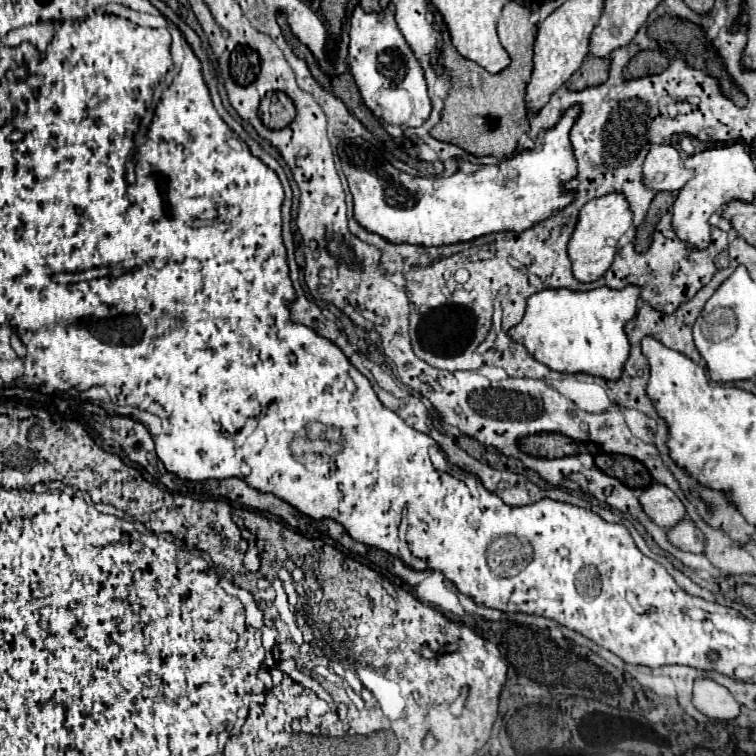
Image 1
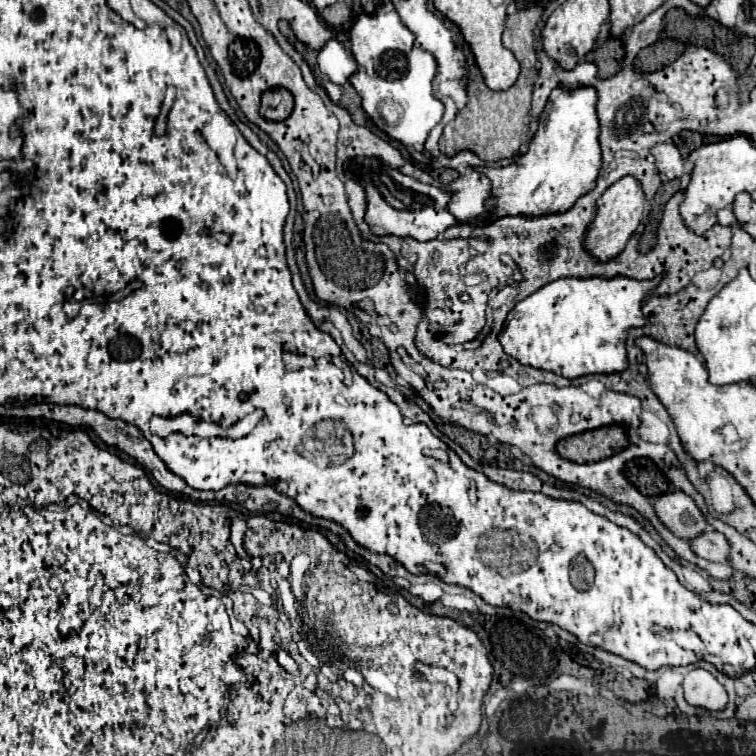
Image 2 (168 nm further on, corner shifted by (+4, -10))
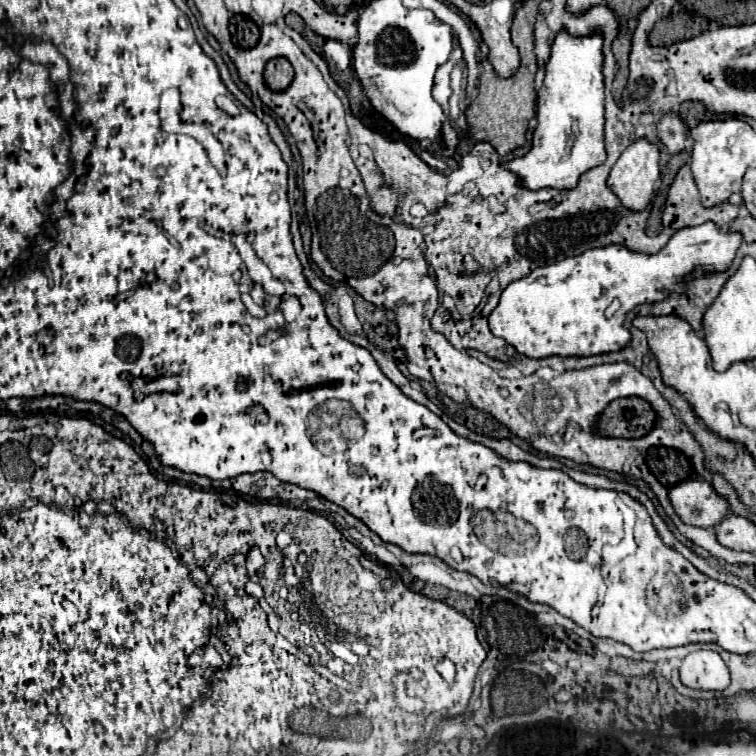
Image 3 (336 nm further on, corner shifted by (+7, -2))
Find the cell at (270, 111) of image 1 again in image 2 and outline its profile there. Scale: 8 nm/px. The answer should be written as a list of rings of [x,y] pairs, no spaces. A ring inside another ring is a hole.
[[[274,88],[274,90],[266,90],[262,94],[262,106],[260,106],[260,116],[264,120],[270,122],[278,122],[278,120],[286,120],[286,116],[290,116],[294,108],[294,100],[292,94],[284,88]]]

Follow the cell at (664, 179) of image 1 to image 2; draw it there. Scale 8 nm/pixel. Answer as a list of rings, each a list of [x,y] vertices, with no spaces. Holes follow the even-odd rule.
[[[656,144],[652,150],[652,156],[656,158],[656,170],[666,176],[666,180],[680,178],[684,174],[684,158],[680,156],[678,148],[670,144]]]

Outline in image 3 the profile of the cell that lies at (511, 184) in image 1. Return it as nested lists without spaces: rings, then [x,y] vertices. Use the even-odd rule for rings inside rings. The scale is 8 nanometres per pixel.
[[[561,28],[545,64],[545,80],[537,100],[533,148],[523,158],[515,158],[503,166],[519,174],[521,184],[529,190],[541,190],[545,186],[559,190],[575,188],[579,176],[603,164],[607,156],[603,144],[603,92],[603,36],[599,32],[571,36]]]

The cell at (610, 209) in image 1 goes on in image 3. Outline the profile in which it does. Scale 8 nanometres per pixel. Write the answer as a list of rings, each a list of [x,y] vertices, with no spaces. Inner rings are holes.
[[[639,138],[631,146],[627,146],[625,152],[619,156],[619,160],[615,162],[609,174],[607,184],[619,196],[623,206],[637,212],[637,210],[645,210],[645,206],[651,202],[657,178],[659,178],[659,146],[651,144],[647,138]]]

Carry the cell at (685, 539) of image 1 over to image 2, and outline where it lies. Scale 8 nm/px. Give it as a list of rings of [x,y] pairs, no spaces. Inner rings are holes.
[[[716,530],[702,532],[702,536],[696,536],[694,540],[690,540],[690,548],[696,556],[710,560],[710,562],[726,562],[728,560],[728,542]]]

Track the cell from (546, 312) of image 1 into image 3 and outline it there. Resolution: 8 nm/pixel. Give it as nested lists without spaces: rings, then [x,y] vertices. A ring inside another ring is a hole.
[[[707,222],[681,228],[655,254],[635,252],[627,246],[591,248],[579,256],[535,268],[511,282],[501,292],[497,308],[489,314],[489,328],[529,358],[615,352],[631,342],[631,334],[625,328],[625,314],[629,310],[645,302],[663,300],[671,292],[683,292],[683,284],[687,284],[695,268],[701,268],[705,274],[725,272],[741,242],[743,236],[739,232],[721,230],[717,224]],[[613,298],[621,300],[621,308],[611,318],[605,318],[603,310]]]

